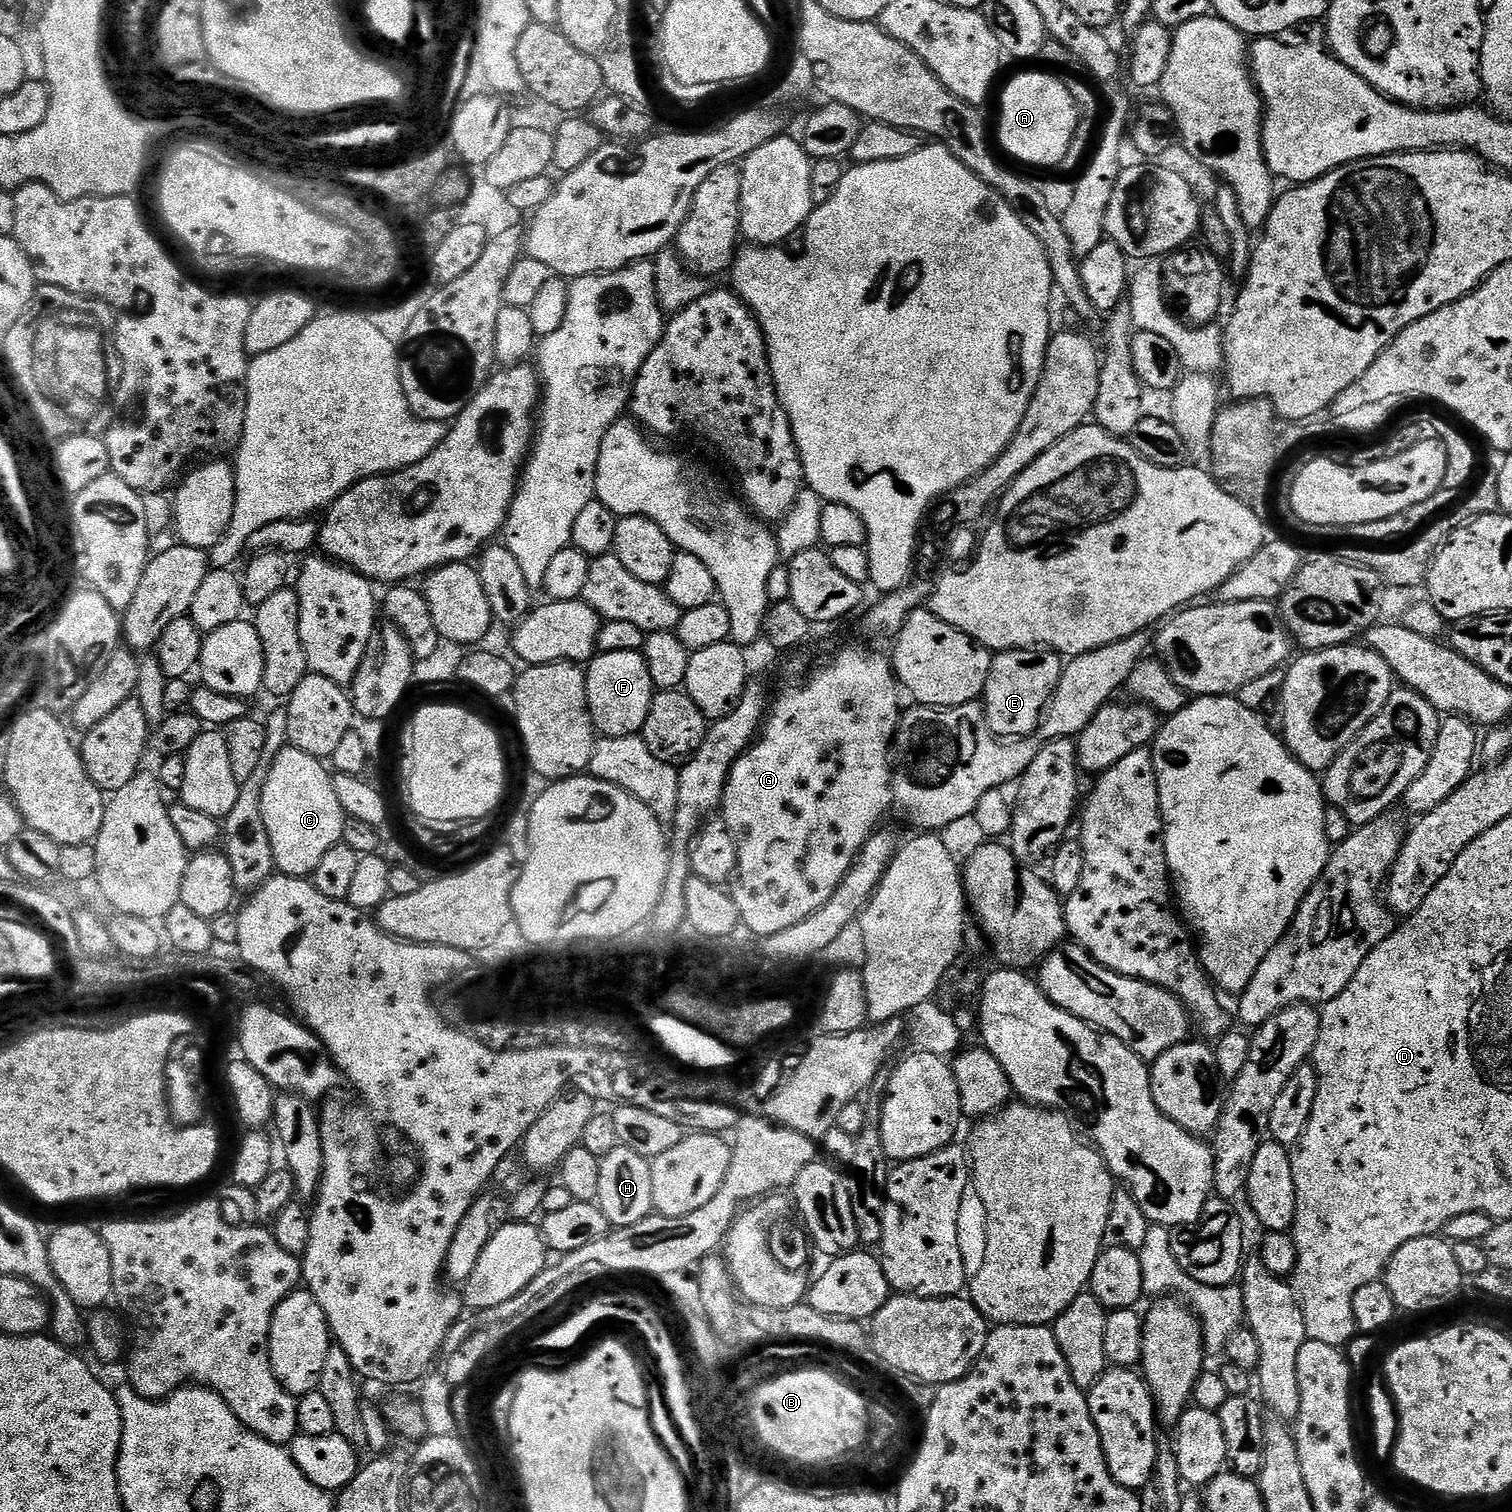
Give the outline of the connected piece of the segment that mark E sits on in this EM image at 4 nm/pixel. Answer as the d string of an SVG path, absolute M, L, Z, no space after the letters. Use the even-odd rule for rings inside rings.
M1015 648L995 653L982 697L984 717L992 735L997 738L1031 737L1039 729L1044 709L1063 673L1061 657L1051 650Z

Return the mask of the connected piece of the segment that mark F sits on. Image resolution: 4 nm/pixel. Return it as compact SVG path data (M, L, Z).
M643 651L600 652L587 661L586 690L592 725L601 737L622 738L643 733L646 714L650 714L654 689L650 670L646 670Z

